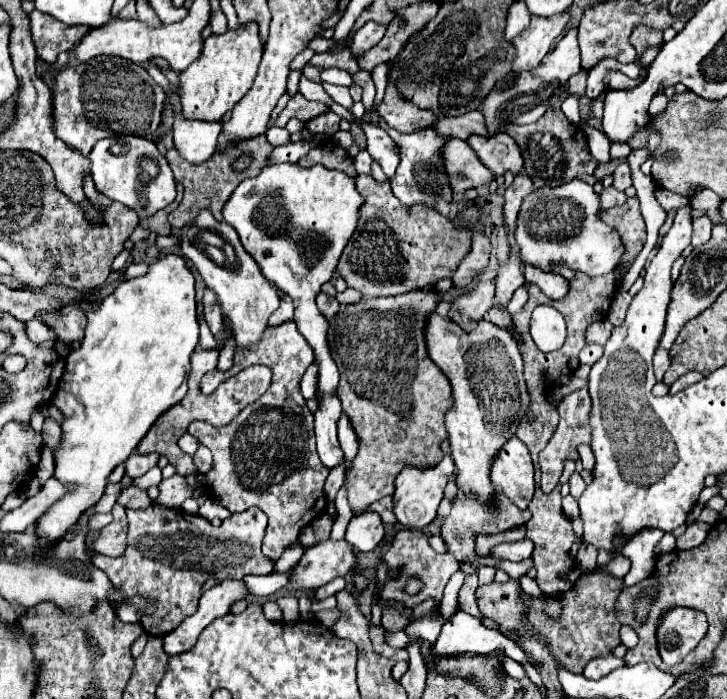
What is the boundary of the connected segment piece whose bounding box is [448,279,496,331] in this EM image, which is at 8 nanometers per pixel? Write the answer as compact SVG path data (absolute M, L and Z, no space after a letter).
M484 281L478 283L472 291L460 295L448 313L452 321L456 321L462 329L472 331L478 327L478 323L484 319L484 315L494 305L494 293L496 293L496 281Z

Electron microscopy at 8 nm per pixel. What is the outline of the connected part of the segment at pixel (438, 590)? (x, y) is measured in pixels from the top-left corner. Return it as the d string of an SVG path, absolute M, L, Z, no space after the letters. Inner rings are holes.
M402 529L396 533L394 537L394 543L392 547L388 549L388 553L382 557L382 561L388 563L388 573L392 571L400 571L398 579L386 579L386 585L382 587L382 599L392 599L392 601L398 601L402 603L402 607L398 610L384 609L382 610L382 625L384 627L406 627L412 619L423 619L424 617L439 617L440 613L440 597L442 597L442 591L448 583L448 579L458 571L460 563L458 559L452 555L452 553L436 553L432 547L430 547L430 535L422 533L422 531L416 531L416 529ZM408 579L420 579L422 581L422 589L420 593L416 595L408 595L404 593L404 587L406 587L406 581ZM424 599L436 599L436 606L426 615L405 615L405 609L413 609L416 603L422 603Z

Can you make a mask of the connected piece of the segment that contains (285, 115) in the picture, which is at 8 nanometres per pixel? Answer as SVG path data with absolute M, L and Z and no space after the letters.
M292 95L292 99L288 101L286 109L276 117L274 125L286 125L288 119L296 117L300 121L308 121L320 113L326 113L328 107L324 103L314 103L314 101L308 101L306 97L302 95Z

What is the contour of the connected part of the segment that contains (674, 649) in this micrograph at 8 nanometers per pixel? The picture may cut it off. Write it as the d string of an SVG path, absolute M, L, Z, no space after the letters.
M690 607L668 609L656 629L658 651L666 665L674 667L704 639L708 631L706 615Z

